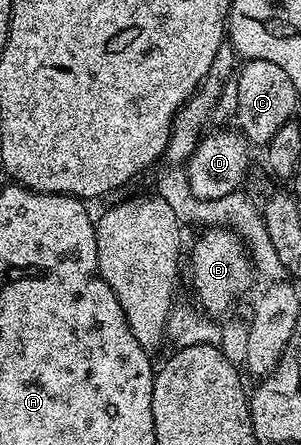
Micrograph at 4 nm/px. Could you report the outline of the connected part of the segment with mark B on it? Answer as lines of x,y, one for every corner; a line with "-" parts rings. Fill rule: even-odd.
211,227
203,232
206,233
190,252
190,284
194,287
195,298
202,303
203,313
226,312
237,302
238,295
251,287
248,268
252,261
246,246
227,229

